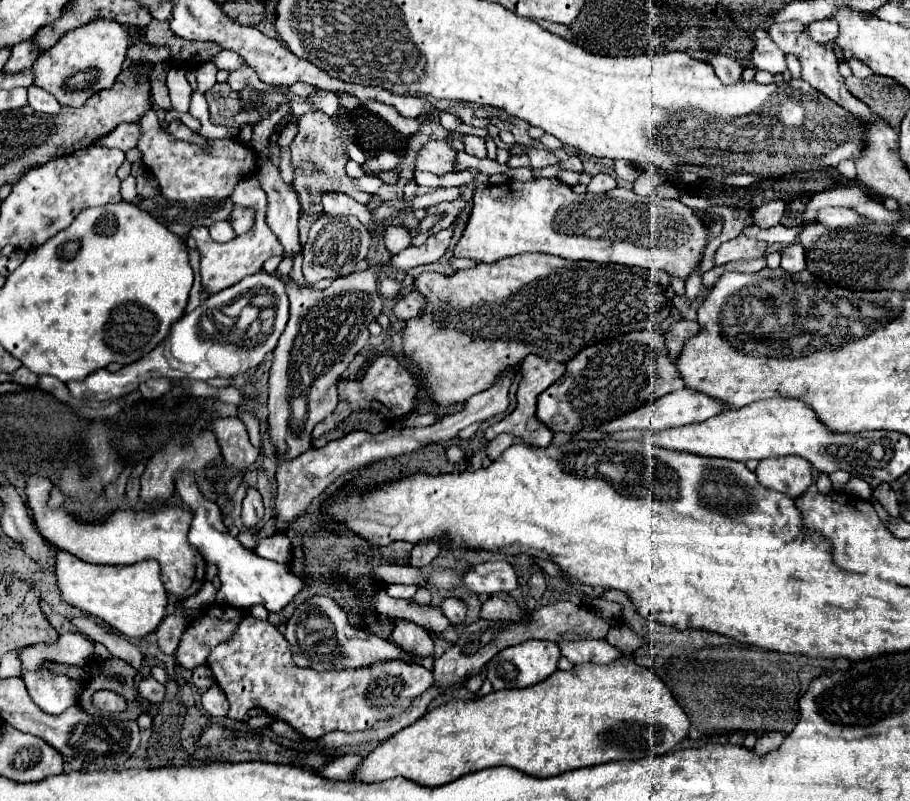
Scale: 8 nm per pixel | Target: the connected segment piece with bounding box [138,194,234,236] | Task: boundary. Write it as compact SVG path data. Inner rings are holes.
M162 194L152 200L140 200L138 206L152 214L160 224L164 224L174 234L188 234L192 226L210 226L218 220L226 220L234 204L226 200L206 200L206 202L172 202Z

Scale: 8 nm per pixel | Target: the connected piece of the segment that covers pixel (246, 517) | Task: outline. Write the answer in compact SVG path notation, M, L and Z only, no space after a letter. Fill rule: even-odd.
M252 486L252 488L246 490L246 498L244 498L244 504L242 504L242 520L244 520L244 526L248 526L248 528L258 526L258 522L262 520L262 516L264 516L262 496Z

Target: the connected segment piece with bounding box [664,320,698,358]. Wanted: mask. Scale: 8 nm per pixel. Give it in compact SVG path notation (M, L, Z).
M678 320L674 324L670 324L670 328L666 330L666 350L670 354L670 358L676 358L676 354L680 354L680 348L684 344L684 340L688 340L688 336L694 336L698 332L698 324L690 322L690 320Z

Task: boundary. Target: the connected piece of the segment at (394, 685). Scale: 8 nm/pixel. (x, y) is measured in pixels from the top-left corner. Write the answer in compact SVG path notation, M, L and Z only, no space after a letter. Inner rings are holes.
M244 616L236 632L210 652L208 668L212 670L216 684L224 690L230 702L228 718L246 720L248 710L262 708L268 716L272 716L274 720L284 720L288 726L292 726L296 732L300 732L306 738L320 738L332 730L344 730L344 732L366 730L380 720L388 720L404 712L416 696L420 696L424 690L428 690L430 684L434 684L432 672L428 668L408 664L402 660L382 660L372 666L354 668L354 670L316 672L312 668L300 668L292 662L288 642L280 634L280 630L272 626L268 620L256 620L252 616Z

